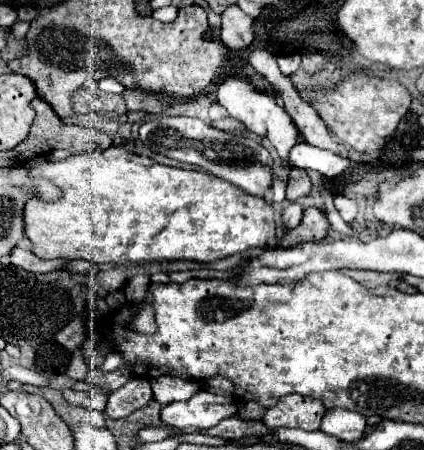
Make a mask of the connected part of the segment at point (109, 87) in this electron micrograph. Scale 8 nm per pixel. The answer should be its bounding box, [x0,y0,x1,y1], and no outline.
[100,78,134,94]

